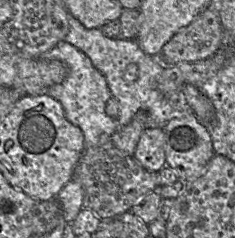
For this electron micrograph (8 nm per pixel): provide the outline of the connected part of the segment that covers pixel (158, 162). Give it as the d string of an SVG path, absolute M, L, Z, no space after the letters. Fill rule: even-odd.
M161 128L145 129L135 147L133 158L145 169L157 173L164 166L165 137Z

